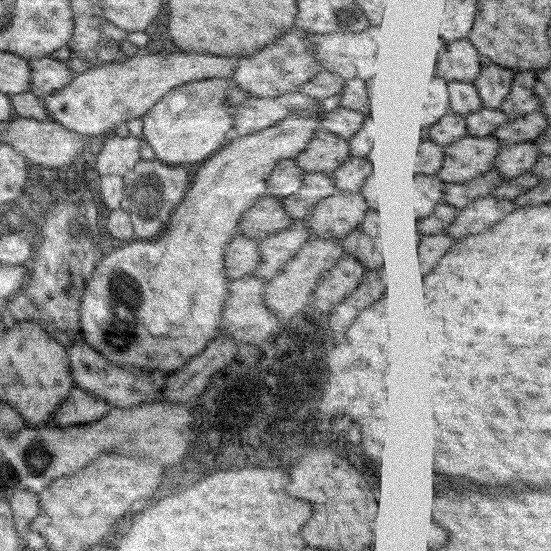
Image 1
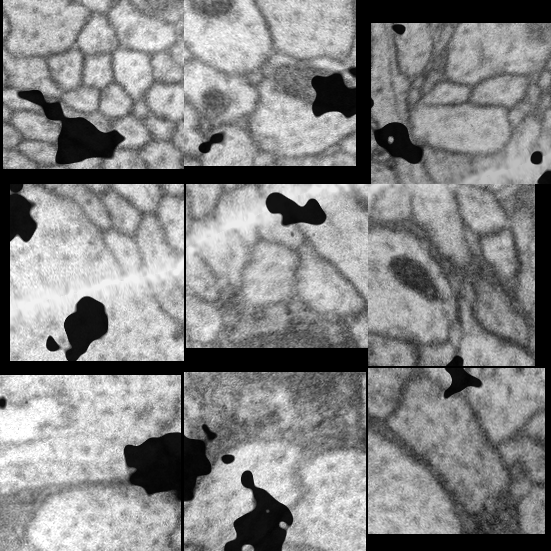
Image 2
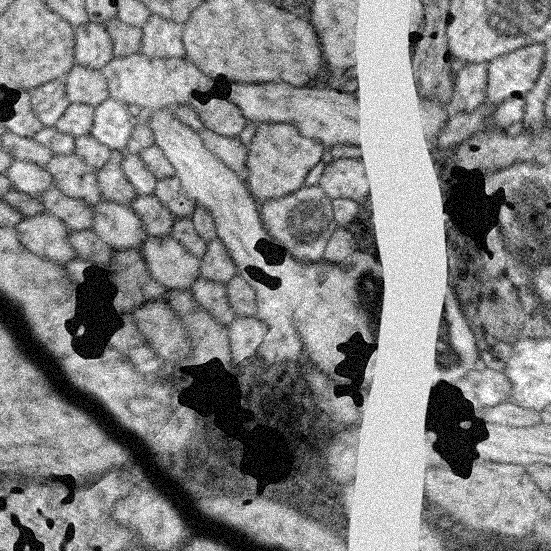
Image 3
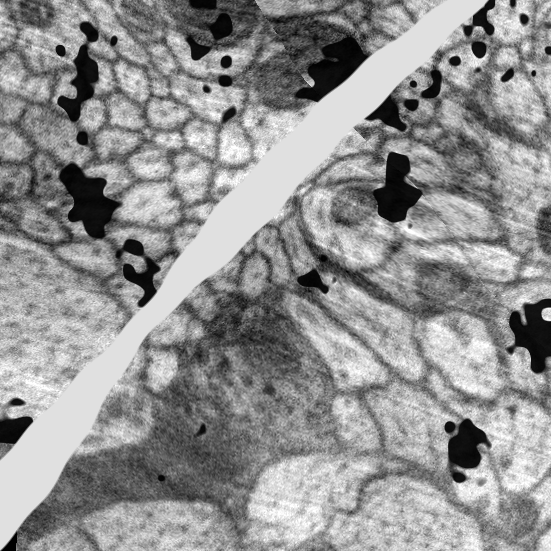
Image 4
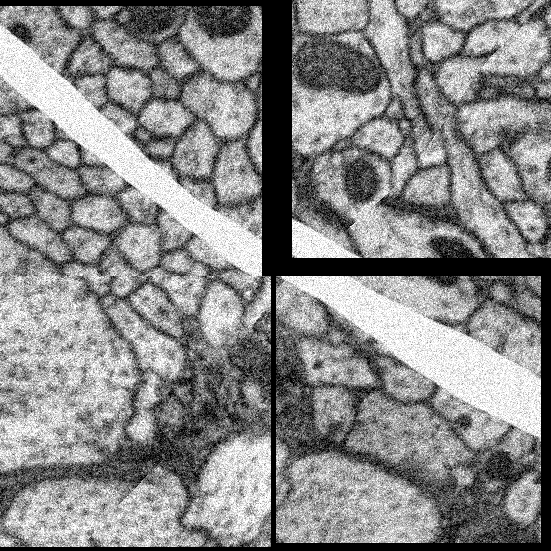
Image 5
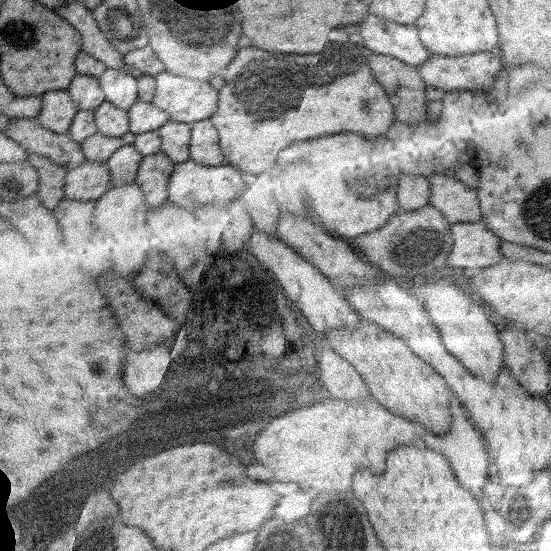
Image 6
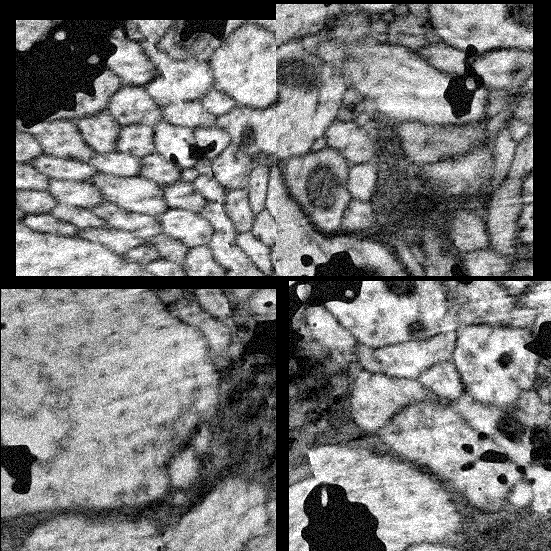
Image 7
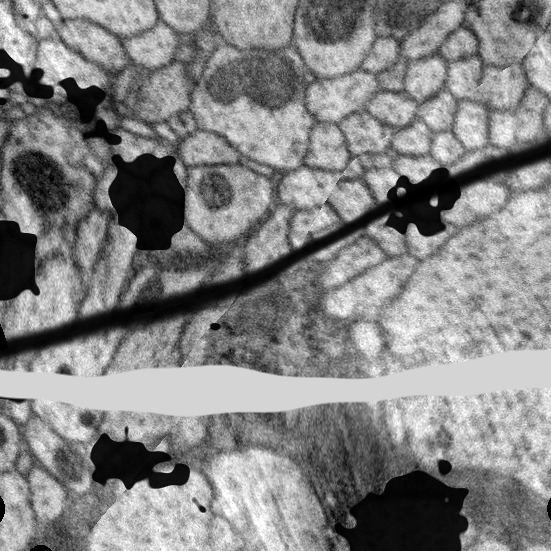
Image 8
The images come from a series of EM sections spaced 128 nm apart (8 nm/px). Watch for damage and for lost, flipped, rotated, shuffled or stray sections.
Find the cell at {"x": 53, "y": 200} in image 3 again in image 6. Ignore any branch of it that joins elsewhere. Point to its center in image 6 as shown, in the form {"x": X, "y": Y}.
{"x": 52, "y": 189}

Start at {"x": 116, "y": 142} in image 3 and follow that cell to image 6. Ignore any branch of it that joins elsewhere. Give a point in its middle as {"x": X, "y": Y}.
{"x": 123, "y": 89}

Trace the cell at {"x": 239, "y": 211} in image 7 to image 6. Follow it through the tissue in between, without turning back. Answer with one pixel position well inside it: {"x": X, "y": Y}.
{"x": 156, "y": 170}

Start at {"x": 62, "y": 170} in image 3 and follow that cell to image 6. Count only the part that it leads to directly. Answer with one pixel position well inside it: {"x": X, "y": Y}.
{"x": 37, "y": 139}

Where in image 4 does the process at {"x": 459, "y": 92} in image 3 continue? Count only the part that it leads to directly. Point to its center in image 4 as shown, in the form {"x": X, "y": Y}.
{"x": 397, "y": 22}

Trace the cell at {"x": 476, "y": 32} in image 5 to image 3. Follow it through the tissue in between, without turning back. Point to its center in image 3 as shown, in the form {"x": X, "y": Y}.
{"x": 513, "y": 74}

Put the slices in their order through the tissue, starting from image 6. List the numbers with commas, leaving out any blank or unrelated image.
6, 4, 8, 5, 2, 7, 1, 3

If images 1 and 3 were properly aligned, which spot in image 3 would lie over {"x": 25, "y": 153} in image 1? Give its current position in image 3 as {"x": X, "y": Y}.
{"x": 489, "y": 169}

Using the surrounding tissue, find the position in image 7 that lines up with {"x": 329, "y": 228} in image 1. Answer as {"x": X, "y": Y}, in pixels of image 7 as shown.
{"x": 234, "y": 244}

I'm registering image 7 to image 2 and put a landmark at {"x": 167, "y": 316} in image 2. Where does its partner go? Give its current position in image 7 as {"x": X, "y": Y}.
{"x": 171, "y": 323}

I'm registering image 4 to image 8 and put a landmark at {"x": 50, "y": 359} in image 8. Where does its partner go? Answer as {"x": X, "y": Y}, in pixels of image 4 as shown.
{"x": 535, "y": 418}

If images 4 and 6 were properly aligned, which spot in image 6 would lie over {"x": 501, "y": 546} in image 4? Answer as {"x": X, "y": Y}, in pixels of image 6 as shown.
{"x": 497, "y": 532}

